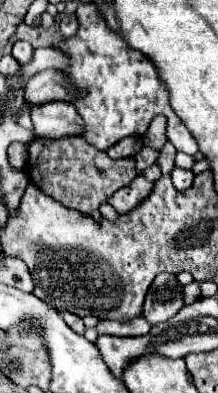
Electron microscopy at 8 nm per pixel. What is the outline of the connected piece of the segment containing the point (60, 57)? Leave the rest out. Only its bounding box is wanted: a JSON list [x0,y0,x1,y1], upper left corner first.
[23,47,67,79]

